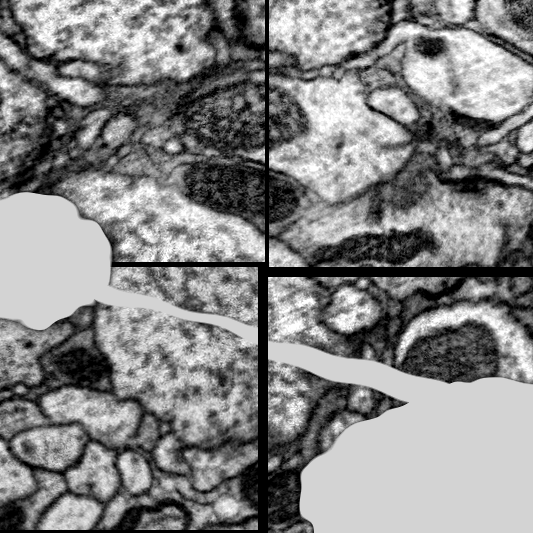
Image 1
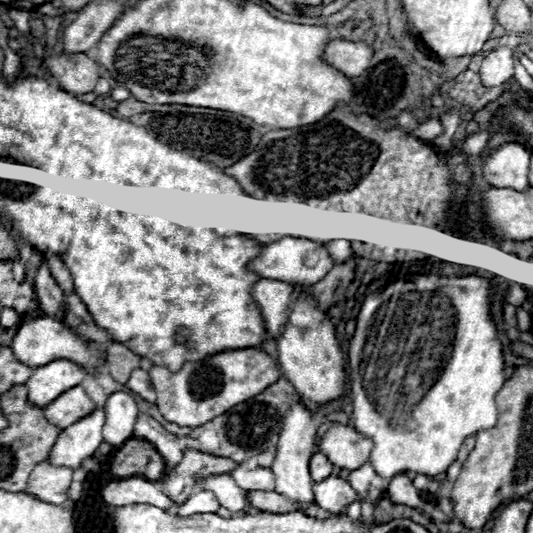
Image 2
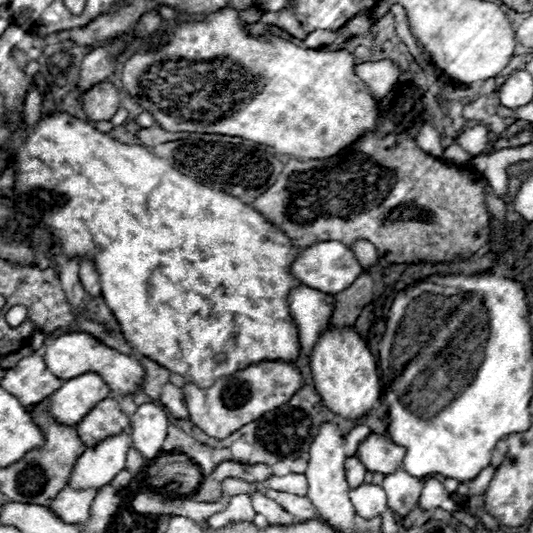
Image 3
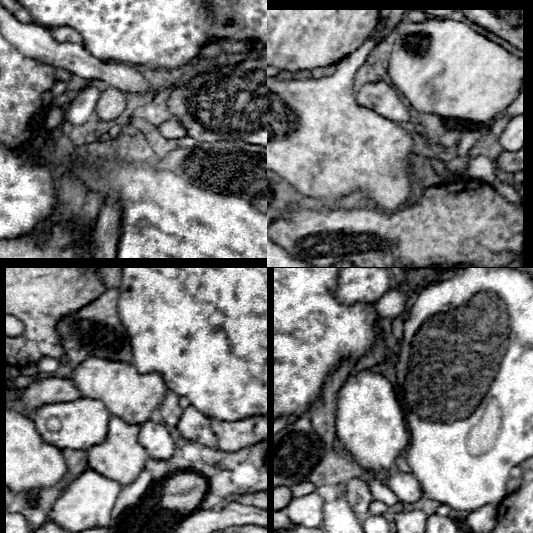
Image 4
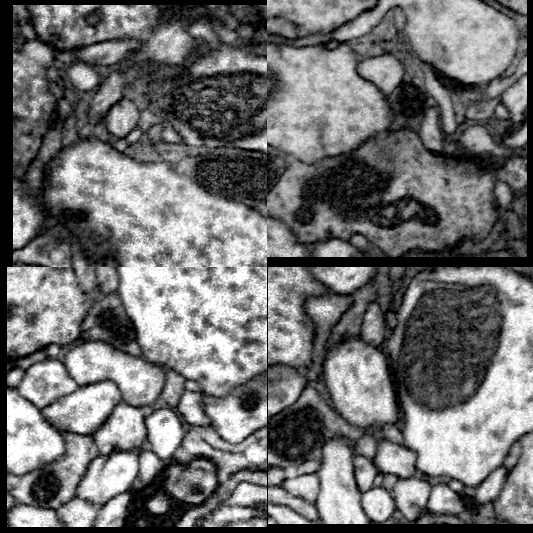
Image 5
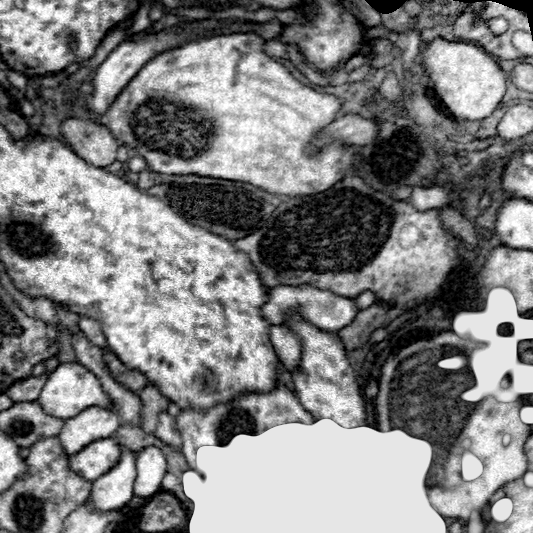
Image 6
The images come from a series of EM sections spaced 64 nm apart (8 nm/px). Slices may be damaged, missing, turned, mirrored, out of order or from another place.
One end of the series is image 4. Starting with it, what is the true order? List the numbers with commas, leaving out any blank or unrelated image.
4, 1, 5, 3, 2, 6

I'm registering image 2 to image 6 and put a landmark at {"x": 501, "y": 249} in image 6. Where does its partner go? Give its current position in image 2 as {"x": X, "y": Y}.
{"x": 480, "y": 184}

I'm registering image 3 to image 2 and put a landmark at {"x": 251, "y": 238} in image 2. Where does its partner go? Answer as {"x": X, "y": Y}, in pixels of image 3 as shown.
{"x": 279, "y": 242}

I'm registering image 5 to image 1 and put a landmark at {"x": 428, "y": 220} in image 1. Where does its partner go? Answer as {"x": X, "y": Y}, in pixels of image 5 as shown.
{"x": 419, "y": 190}

